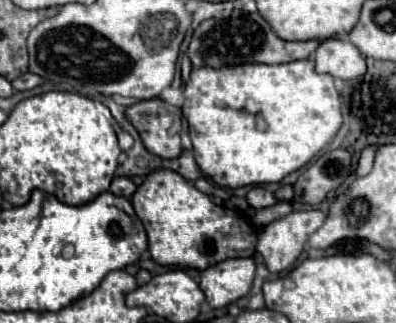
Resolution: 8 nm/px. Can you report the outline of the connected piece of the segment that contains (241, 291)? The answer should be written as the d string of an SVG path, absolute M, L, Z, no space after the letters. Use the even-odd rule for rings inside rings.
M226 259L200 275L200 285L210 307L226 307L248 295L254 279L252 259Z

